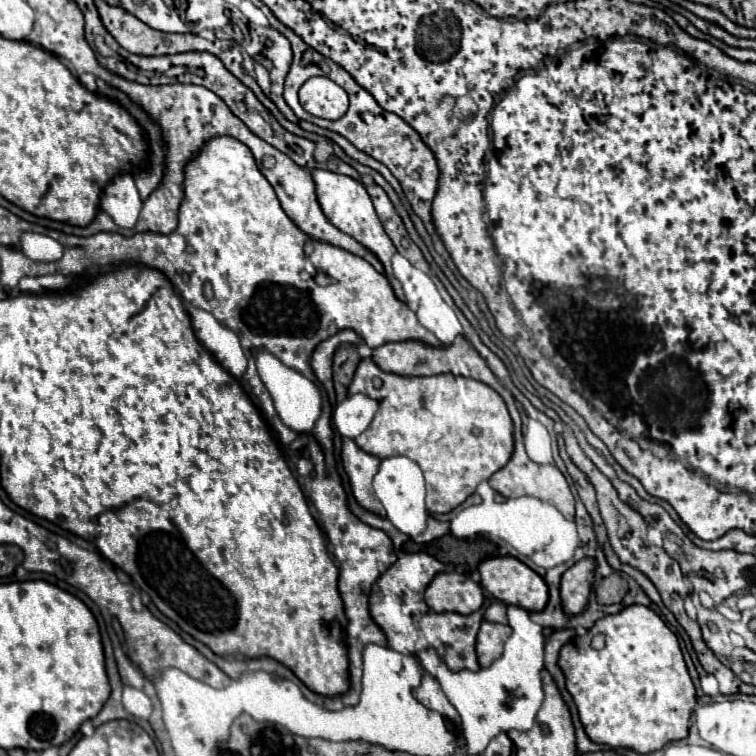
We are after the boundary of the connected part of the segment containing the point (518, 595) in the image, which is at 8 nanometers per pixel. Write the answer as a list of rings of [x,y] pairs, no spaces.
[[[491,557],[485,559],[479,565],[479,575],[481,575],[481,585],[499,601],[507,605],[519,605],[521,609],[527,611],[543,611],[547,601],[549,601],[549,589],[547,583],[525,563],[521,563],[515,557]]]

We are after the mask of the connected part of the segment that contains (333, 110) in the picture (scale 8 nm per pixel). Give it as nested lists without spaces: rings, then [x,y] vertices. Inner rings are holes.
[[[309,79],[299,91],[305,111],[323,119],[339,119],[345,113],[345,93],[329,79]]]

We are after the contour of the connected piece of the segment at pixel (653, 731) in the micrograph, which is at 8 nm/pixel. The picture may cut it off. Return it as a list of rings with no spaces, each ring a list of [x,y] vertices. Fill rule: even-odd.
[[[629,605],[625,609],[621,609],[619,613],[615,615],[605,615],[601,617],[589,631],[585,637],[575,637],[573,641],[565,643],[563,649],[561,649],[561,655],[559,655],[559,667],[565,675],[565,687],[567,691],[571,693],[575,705],[577,705],[577,711],[579,711],[579,719],[583,723],[583,729],[587,733],[587,737],[595,743],[601,743],[601,745],[609,745],[609,747],[625,747],[625,749],[633,749],[637,753],[653,753],[653,751],[659,751],[663,745],[671,743],[671,741],[681,741],[687,737],[689,733],[689,717],[691,717],[691,711],[695,707],[695,687],[691,683],[691,677],[689,677],[689,671],[687,671],[687,665],[685,665],[685,659],[683,659],[683,653],[681,653],[681,647],[679,647],[679,641],[675,637],[675,633],[661,621],[661,617],[651,611],[649,607],[645,605]],[[601,633],[605,635],[605,647],[601,651],[595,651],[591,647],[591,639]]]

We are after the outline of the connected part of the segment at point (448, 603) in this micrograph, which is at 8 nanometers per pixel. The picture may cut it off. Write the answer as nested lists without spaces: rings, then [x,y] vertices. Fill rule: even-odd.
[[[439,573],[425,591],[425,603],[441,613],[451,611],[469,615],[483,605],[481,587],[461,573]]]

